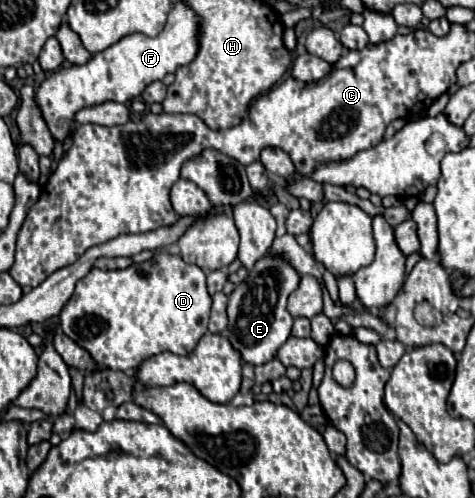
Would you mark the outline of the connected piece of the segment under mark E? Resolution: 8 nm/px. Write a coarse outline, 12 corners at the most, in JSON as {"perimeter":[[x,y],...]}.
{"perimeter":[[268,253],[228,301],[226,337],[262,365],[290,337],[300,273]]}

